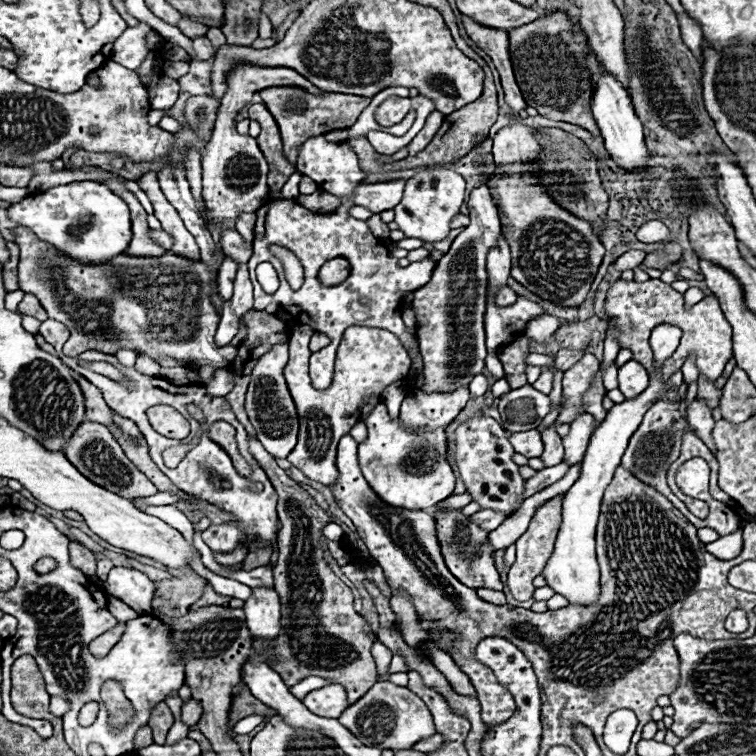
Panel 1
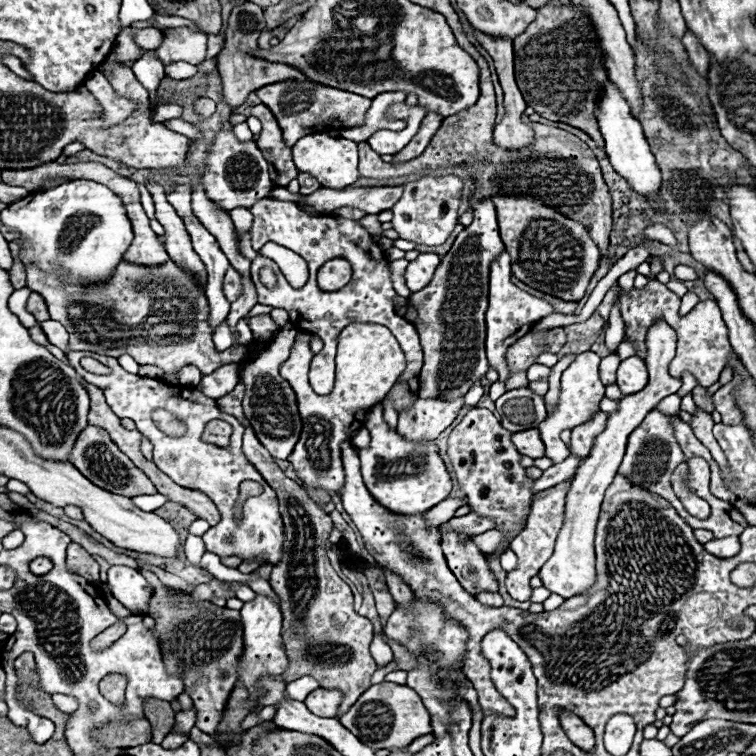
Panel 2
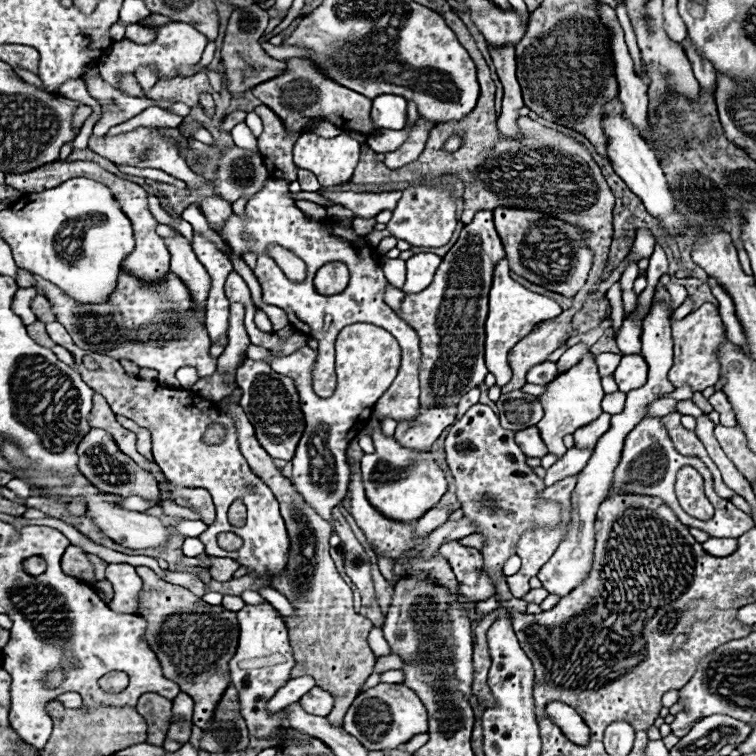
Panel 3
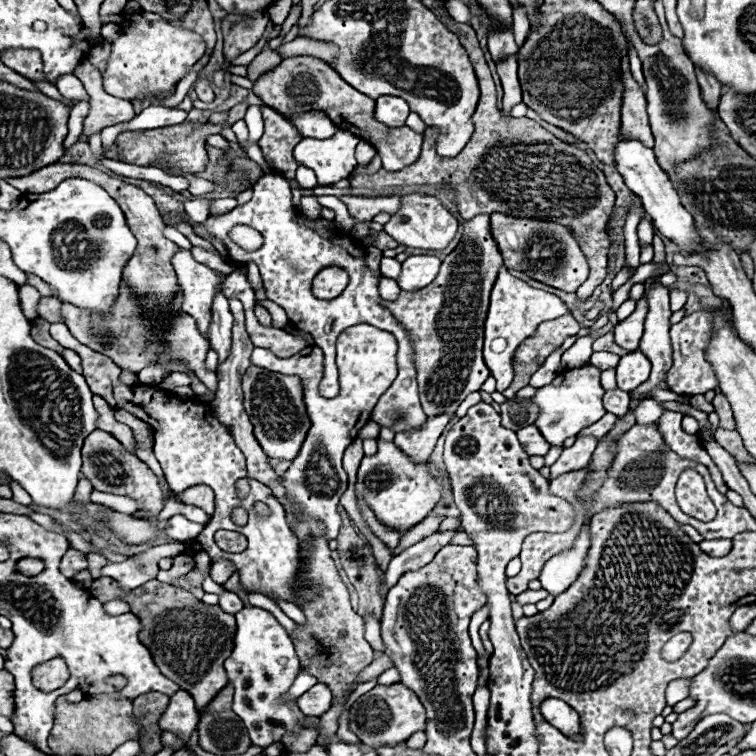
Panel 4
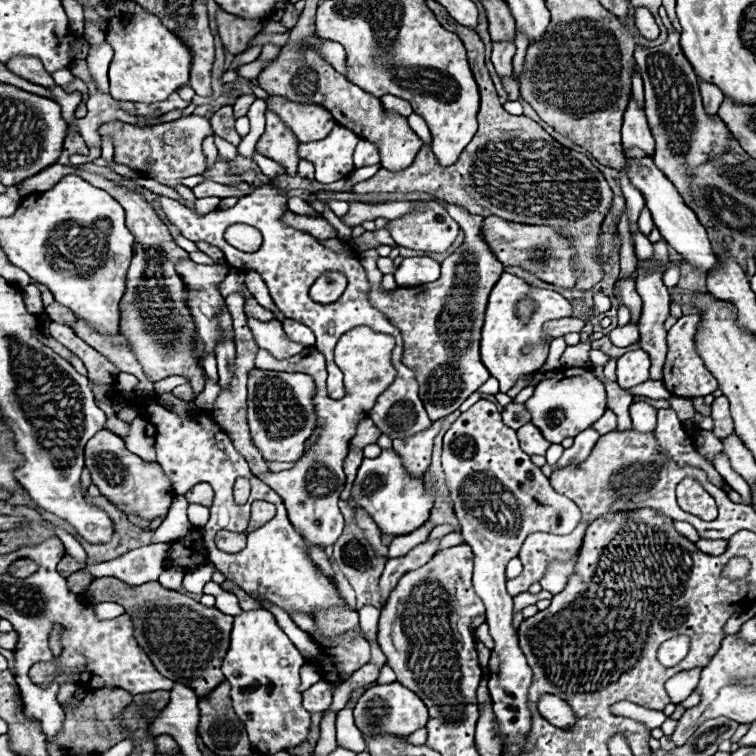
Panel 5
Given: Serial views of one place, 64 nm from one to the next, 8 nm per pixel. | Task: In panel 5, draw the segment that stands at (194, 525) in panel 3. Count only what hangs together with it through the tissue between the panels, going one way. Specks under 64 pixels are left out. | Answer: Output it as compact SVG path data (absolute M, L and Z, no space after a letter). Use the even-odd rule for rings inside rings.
M174 496L174 502L170 506L166 520L154 530L152 542L174 542L196 528L194 524L188 522L186 506L188 506L188 502L184 500L184 496Z

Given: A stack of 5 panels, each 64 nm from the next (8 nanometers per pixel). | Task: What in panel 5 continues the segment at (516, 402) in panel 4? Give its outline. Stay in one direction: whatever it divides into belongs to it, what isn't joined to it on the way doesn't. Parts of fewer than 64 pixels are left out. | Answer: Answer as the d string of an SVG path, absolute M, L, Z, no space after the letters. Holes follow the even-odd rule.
M512 402L512 404L504 406L502 420L504 420L504 424L508 424L508 428L518 430L520 426L524 426L524 424L528 424L532 420L532 414L526 410L524 404L514 404Z

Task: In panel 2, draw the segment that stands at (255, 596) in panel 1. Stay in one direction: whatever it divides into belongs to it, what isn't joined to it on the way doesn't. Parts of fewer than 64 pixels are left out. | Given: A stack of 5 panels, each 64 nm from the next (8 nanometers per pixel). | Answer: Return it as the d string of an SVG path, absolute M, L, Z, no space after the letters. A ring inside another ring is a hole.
M256 594L254 600L246 602L240 610L244 624L244 654L238 662L238 686L250 690L250 704L258 704L258 692L254 690L260 676L282 676L288 658L282 648L282 612L280 606L270 598Z

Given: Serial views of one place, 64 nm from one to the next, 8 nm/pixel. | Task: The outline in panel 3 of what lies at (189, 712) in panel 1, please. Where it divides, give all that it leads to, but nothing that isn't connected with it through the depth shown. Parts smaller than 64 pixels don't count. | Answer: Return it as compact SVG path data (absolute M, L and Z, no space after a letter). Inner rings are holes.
M177 721L175 724L171 724L168 730L168 738L174 738L174 740L180 742L181 745L188 742L191 735L192 726L184 724L182 721Z

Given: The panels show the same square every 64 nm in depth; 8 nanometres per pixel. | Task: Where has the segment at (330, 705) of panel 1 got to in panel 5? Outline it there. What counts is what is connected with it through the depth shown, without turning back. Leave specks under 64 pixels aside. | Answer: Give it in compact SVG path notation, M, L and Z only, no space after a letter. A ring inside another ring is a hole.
M320 680L312 688L308 688L306 692L302 692L302 706L310 714L328 710L330 702L332 702L332 686L326 680Z

